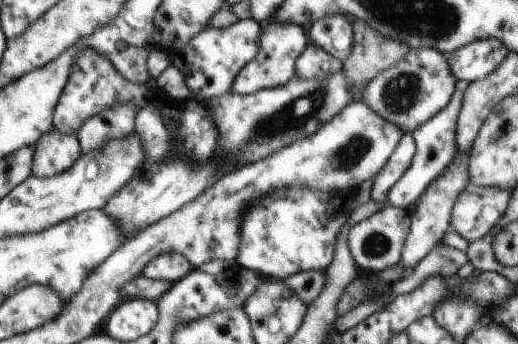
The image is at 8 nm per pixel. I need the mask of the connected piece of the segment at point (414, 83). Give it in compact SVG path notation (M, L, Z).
M430 48L409 49L400 63L382 71L366 85L362 98L376 115L394 123L402 133L413 133L450 103L456 82L447 55Z

